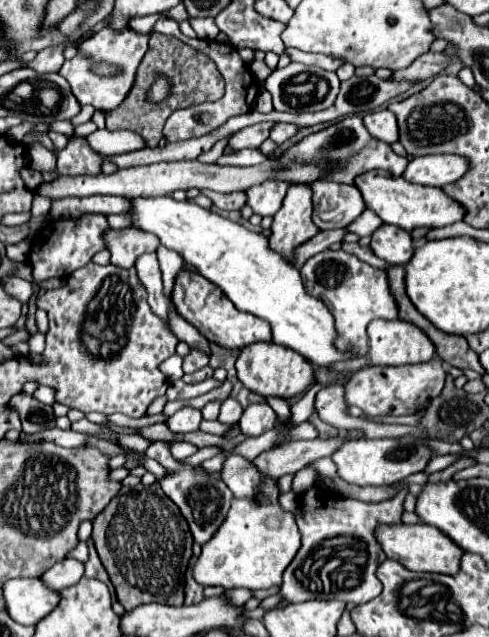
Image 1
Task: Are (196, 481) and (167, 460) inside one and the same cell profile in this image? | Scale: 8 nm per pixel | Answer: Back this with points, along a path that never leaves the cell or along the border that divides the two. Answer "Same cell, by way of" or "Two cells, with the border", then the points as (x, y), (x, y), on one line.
Same cell, by way of (183, 470)

